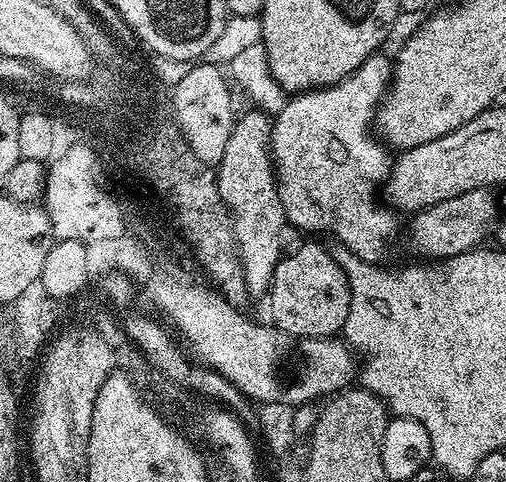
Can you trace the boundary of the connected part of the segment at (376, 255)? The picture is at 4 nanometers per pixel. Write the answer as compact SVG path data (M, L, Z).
M376 53L332 87L320 87L288 98L291 100L284 105L283 112L274 116L269 144L284 220L303 231L328 231L343 242L345 250L352 251L350 254L354 258L376 265L382 264L387 255L387 239L395 235L397 218L390 206L375 200L375 182L386 180L393 162L388 148L373 134L375 108L390 84L392 66L388 56L386 59L383 53Z

